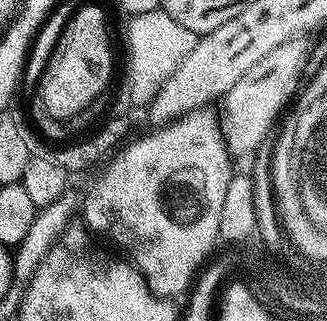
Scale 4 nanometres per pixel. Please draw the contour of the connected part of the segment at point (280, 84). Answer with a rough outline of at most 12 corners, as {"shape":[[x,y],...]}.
{"shape":[[298,45],[272,49],[220,100],[222,140],[250,155],[302,79]]}

